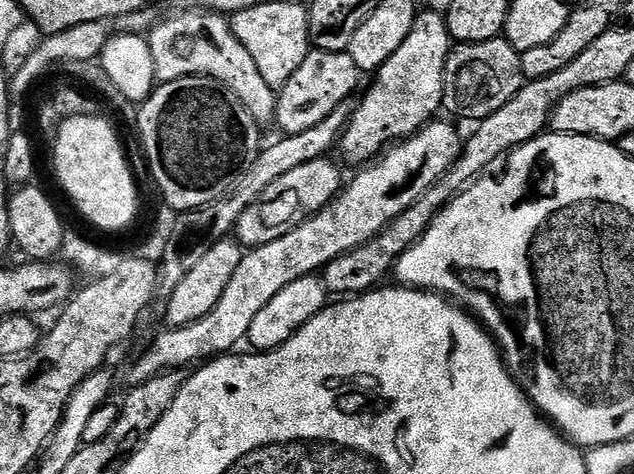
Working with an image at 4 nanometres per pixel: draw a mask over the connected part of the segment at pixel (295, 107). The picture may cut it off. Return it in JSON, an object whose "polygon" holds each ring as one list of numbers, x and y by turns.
{"polygon":[[310,49,307,60,299,64,295,76,291,76,291,80,287,80,287,84,276,95,280,133,286,135,307,132,307,128,327,120,327,116,331,116,331,112,335,112,339,104,354,97,353,89,360,78,363,78,363,71,355,64,355,60,351,60,349,53,336,54,326,50]]}

